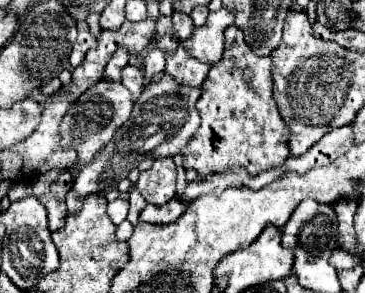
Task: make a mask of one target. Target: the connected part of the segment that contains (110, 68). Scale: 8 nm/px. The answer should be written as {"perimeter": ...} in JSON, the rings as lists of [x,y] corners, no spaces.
{"perimeter":[[[118,49],[118,51],[114,53],[114,57],[108,61],[104,77],[106,77],[108,81],[120,83],[120,81],[122,81],[122,69],[128,65],[128,61],[130,61],[130,55],[126,55],[126,51]]]}

